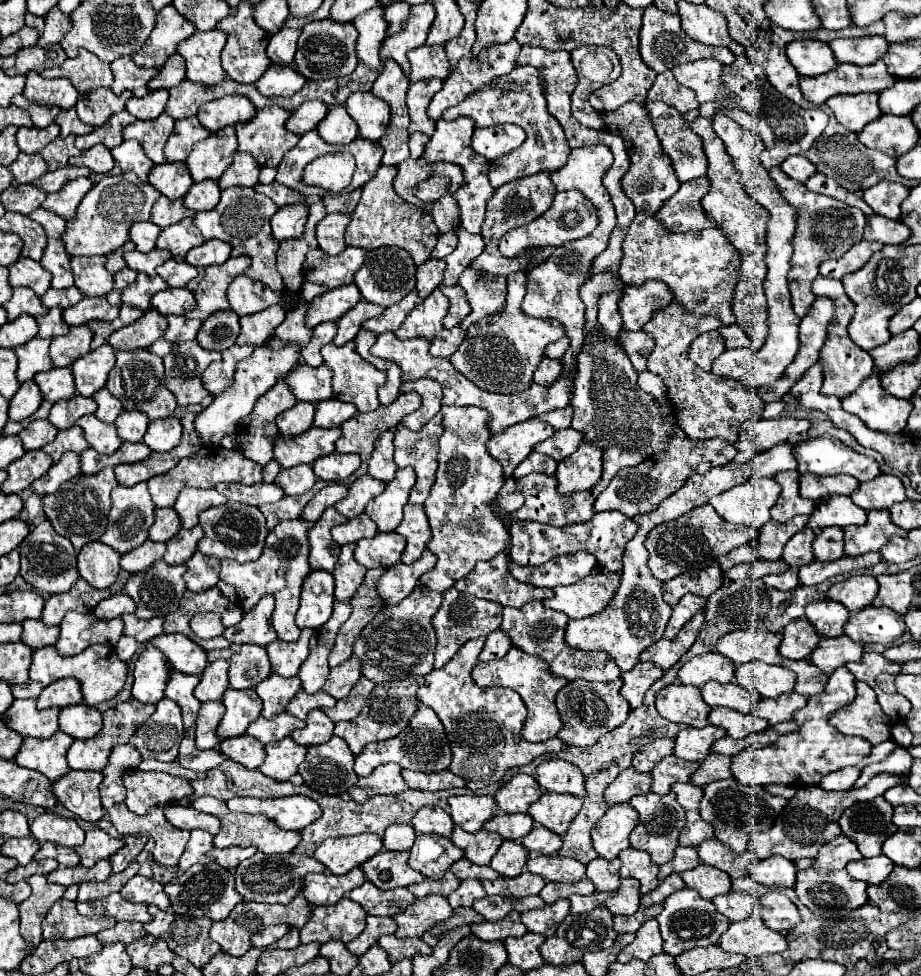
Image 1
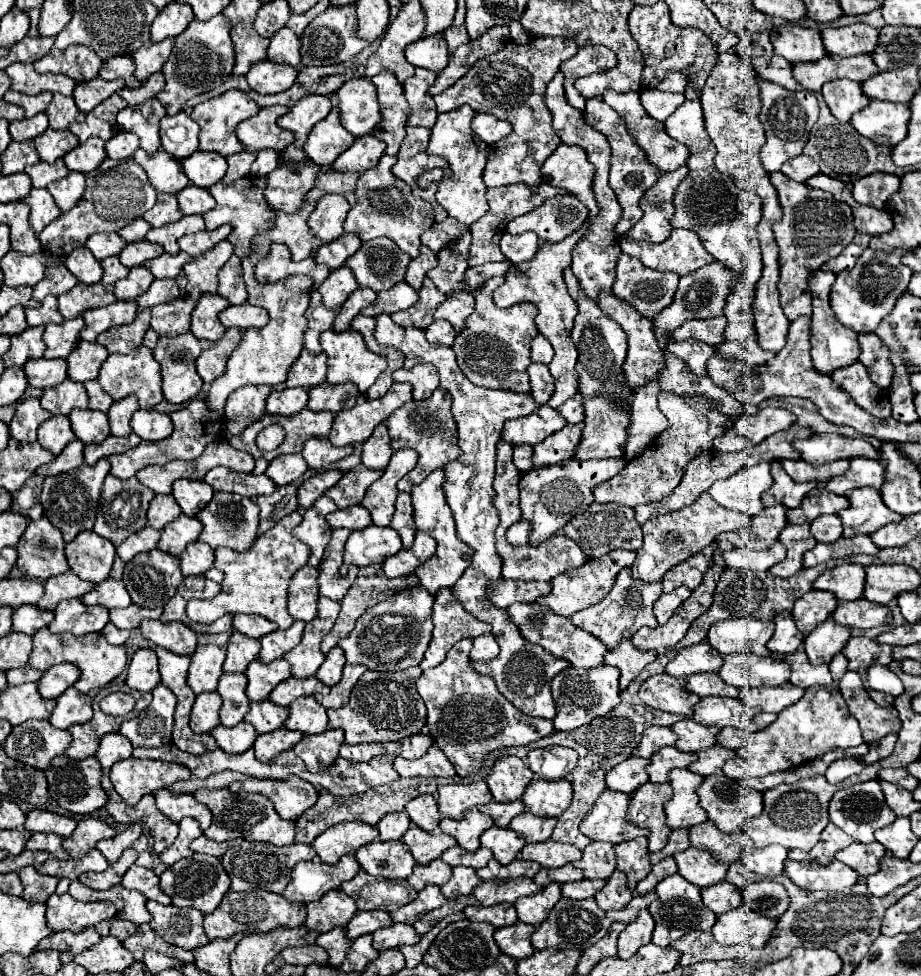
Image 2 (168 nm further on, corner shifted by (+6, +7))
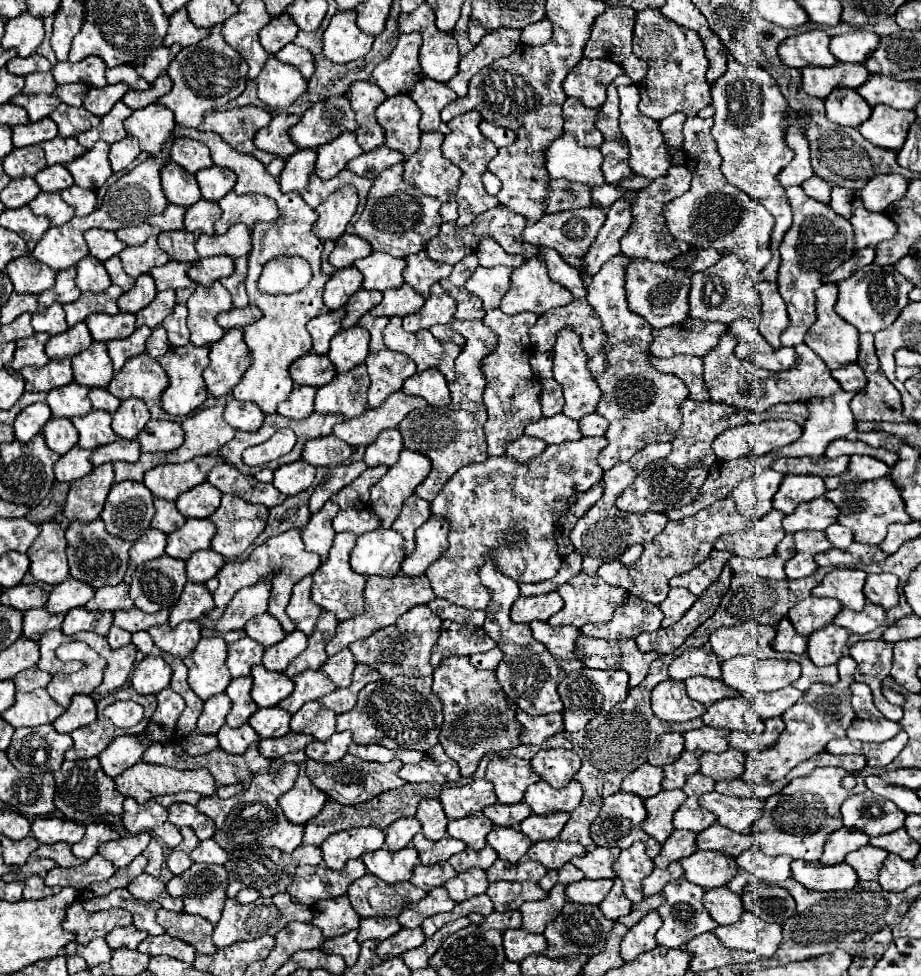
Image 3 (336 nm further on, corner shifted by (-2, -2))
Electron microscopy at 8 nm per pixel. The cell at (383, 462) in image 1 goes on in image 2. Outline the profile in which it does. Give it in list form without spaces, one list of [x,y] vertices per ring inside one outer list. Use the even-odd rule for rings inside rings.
[[[382,422],[374,434],[364,442],[362,448],[362,464],[366,468],[372,470],[384,470],[388,466],[388,460],[392,456],[392,448],[390,448],[390,436],[388,436],[388,428]]]

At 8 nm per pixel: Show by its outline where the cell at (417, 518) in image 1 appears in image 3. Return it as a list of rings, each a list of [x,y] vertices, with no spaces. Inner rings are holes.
[[[410,495],[402,509],[400,509],[400,515],[396,517],[396,521],[392,523],[392,529],[398,531],[402,537],[404,537],[404,553],[410,555],[414,551],[414,531],[424,525],[428,519],[430,519],[432,511],[430,511],[430,503],[428,501],[422,501],[420,497],[416,495]]]

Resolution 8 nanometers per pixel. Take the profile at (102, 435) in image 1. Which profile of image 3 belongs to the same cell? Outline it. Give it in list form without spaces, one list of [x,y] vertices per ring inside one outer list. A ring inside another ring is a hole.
[[[90,411],[84,417],[74,417],[72,423],[80,433],[78,445],[82,449],[96,449],[100,445],[106,445],[118,439],[110,427],[112,415],[106,411]]]

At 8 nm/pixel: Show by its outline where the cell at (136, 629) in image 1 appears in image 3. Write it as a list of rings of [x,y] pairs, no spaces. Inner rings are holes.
[[[136,607],[132,609],[118,609],[114,611],[114,625],[130,631],[130,633],[136,633],[136,631],[146,631],[154,625],[162,625],[162,623],[168,623],[168,609],[160,609],[158,613],[154,615],[148,615]]]

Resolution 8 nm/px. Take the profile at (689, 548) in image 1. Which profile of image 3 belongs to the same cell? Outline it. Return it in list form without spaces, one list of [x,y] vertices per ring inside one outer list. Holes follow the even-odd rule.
[[[728,497],[728,499],[716,501],[714,505],[698,511],[694,517],[686,517],[686,519],[680,519],[680,521],[670,521],[666,525],[666,529],[660,535],[654,537],[654,541],[644,545],[644,553],[634,565],[624,567],[618,561],[604,563],[598,569],[598,575],[604,581],[612,581],[612,585],[620,585],[620,587],[628,589],[628,593],[658,605],[668,595],[666,593],[666,581],[668,579],[672,579],[676,575],[682,575],[682,573],[694,569],[698,563],[702,563],[710,555],[710,551],[714,549],[714,541],[720,535],[744,531],[748,527],[750,527],[750,521],[744,515],[738,513],[736,503]]]

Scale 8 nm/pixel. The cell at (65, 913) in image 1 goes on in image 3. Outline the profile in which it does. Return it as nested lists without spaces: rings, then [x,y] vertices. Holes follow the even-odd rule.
[[[78,901],[66,909],[64,929],[76,935],[76,941],[88,945],[96,937],[106,937],[114,927],[132,925],[132,915],[124,909],[106,909],[98,913],[88,913]]]

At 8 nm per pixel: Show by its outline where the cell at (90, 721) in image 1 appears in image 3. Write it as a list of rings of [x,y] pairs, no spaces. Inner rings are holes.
[[[76,695],[72,697],[70,707],[62,713],[52,725],[58,733],[72,733],[78,727],[96,721],[96,703],[90,695]]]

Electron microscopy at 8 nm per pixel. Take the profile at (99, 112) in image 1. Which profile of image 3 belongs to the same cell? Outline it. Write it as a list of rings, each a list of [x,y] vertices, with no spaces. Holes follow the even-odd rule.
[[[124,83],[106,85],[106,87],[100,87],[100,89],[92,87],[92,89],[88,91],[88,95],[86,95],[84,107],[86,107],[90,113],[102,117],[102,115],[106,115],[106,113],[114,107],[116,101],[120,101],[120,99],[124,97],[126,91],[128,91],[128,85],[124,85]]]

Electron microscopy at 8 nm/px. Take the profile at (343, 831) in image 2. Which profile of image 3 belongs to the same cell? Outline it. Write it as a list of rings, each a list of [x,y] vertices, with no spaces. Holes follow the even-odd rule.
[[[358,827],[334,833],[322,847],[322,857],[326,867],[342,869],[348,859],[358,859],[368,851],[376,851],[384,845],[384,833],[376,827]]]

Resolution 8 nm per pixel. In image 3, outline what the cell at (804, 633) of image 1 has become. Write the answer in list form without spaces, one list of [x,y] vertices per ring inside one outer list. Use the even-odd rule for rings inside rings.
[[[784,617],[776,625],[776,637],[774,637],[774,649],[802,655],[806,651],[806,639],[796,633],[794,625]]]

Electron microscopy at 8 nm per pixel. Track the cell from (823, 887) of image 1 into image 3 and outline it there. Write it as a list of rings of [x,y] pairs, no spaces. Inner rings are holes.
[[[792,861],[792,877],[800,881],[806,889],[814,891],[844,891],[852,889],[858,881],[856,871],[844,863],[844,865],[820,865],[820,863],[808,863],[808,861]]]

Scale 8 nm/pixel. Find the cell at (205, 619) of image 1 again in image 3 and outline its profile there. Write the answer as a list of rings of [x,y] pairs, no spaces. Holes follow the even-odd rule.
[[[292,529],[292,531],[282,533],[282,535],[278,535],[278,537],[272,537],[272,539],[268,539],[264,545],[256,547],[246,561],[242,561],[242,563],[226,563],[226,565],[222,567],[222,571],[218,573],[220,585],[218,585],[218,589],[214,591],[216,611],[212,611],[210,617],[212,617],[212,619],[218,619],[218,617],[222,615],[222,611],[224,611],[224,607],[228,605],[228,601],[232,599],[232,595],[234,595],[236,591],[244,589],[244,587],[250,587],[250,585],[254,585],[256,581],[260,581],[266,573],[276,571],[276,575],[274,575],[274,579],[272,579],[270,599],[268,599],[268,613],[274,615],[274,617],[282,623],[282,627],[284,627],[286,633],[290,633],[290,631],[294,631],[296,627],[294,627],[292,621],[286,617],[284,609],[286,609],[286,605],[288,605],[288,601],[290,601],[292,587],[294,587],[302,577],[312,575],[318,567],[320,567],[320,557],[318,557],[316,553],[310,553],[310,551],[304,549],[304,543],[302,543],[302,539],[300,539],[300,531],[298,531],[298,529]]]

